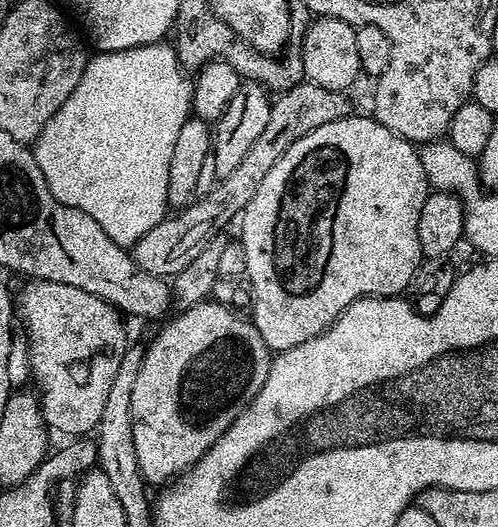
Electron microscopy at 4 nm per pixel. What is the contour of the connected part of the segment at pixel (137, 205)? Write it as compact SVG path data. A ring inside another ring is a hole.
M166 41L140 45L123 51L104 51L95 56L95 59L93 56L87 62L84 73L76 89L72 89L68 101L64 101L64 105L60 105L60 109L50 118L48 125L44 125L44 129L32 144L32 150L36 157L36 165L40 165L40 173L44 173L44 181L48 181L48 189L52 189L52 197L56 197L58 203L79 207L84 213L88 213L88 217L96 221L96 225L100 225L100 229L104 229L104 233L108 233L108 237L112 237L112 241L116 241L116 245L130 249L136 241L140 241L140 237L144 237L144 233L148 233L148 229L152 229L152 225L167 218L168 161L172 161L172 145L176 145L180 125L184 125L184 121L192 115L190 106L192 83L182 64L179 63L173 46Z

